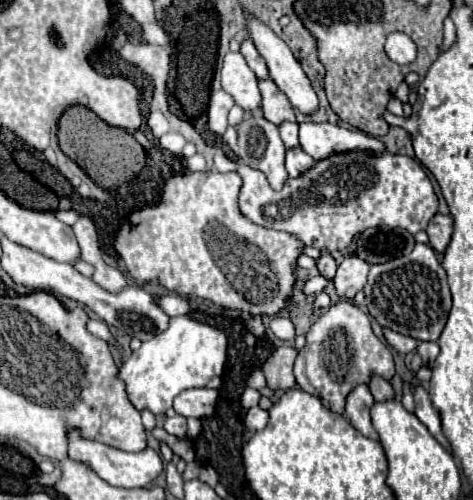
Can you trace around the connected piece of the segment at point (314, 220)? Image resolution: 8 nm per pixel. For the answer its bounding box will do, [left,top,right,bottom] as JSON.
[238,152,438,252]

